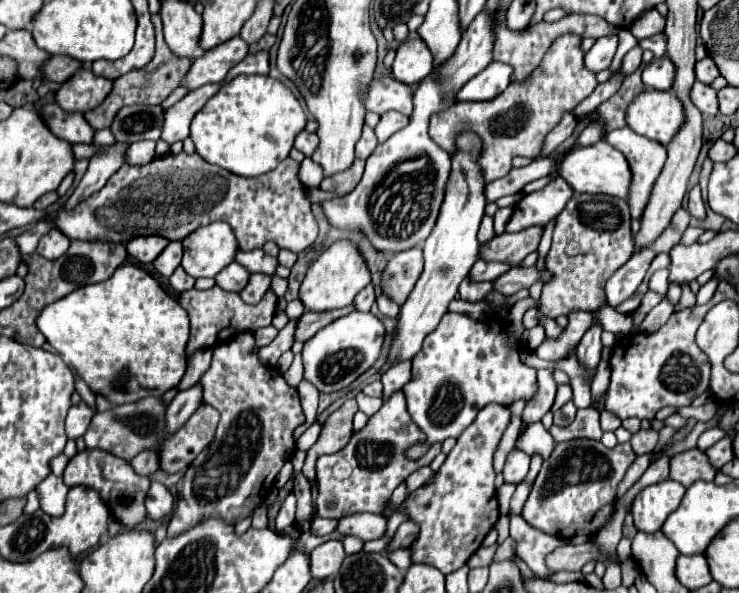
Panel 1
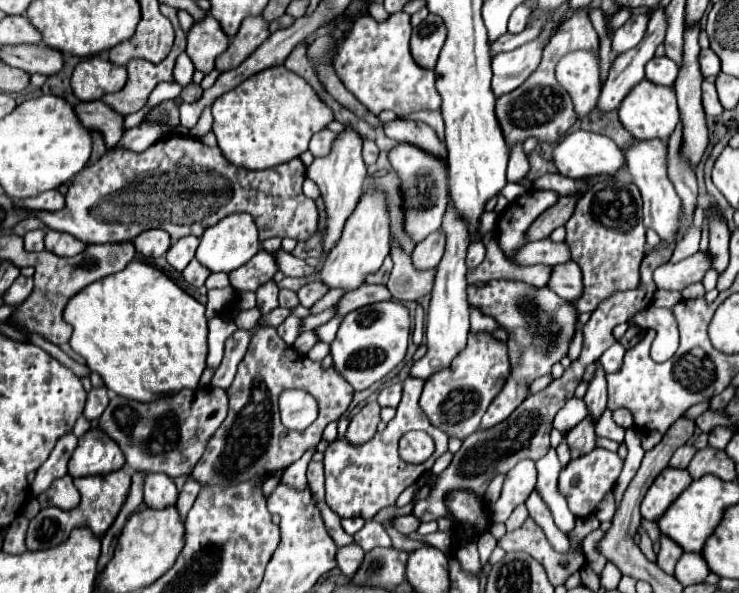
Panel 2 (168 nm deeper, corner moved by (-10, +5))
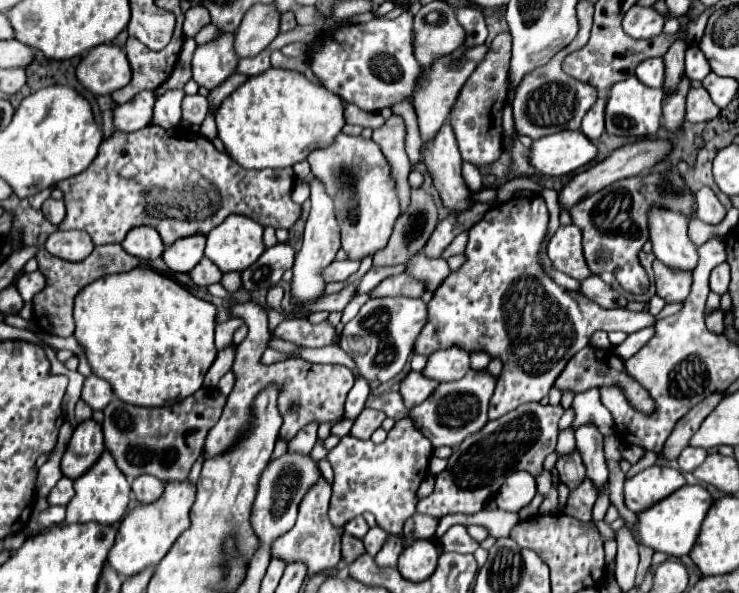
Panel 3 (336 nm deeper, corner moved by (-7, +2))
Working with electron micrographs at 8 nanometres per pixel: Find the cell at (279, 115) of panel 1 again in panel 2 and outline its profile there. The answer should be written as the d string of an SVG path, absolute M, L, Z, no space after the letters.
M284 66L252 74L212 104L212 132L228 162L246 170L266 170L284 164L308 150L314 132L326 128L332 110L316 96L312 86Z

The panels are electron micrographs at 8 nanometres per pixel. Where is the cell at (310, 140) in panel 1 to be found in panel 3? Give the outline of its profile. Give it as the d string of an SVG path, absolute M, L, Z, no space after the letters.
M339 133L331 147L313 151L307 161L311 175L325 185L327 195L333 199L335 219L341 227L341 245L349 253L349 259L363 259L383 249L399 217L399 195L391 165L381 153L381 147L373 139Z

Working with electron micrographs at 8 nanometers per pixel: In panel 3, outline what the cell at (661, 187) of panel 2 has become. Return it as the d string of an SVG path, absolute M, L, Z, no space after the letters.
M655 207L649 211L649 231L653 243L653 255L673 271L693 271L699 255L697 247L687 235L687 217Z

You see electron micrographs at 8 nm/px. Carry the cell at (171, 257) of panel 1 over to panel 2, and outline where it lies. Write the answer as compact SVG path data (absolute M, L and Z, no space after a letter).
M184 236L184 238L176 240L176 242L170 246L170 252L166 254L168 264L170 264L174 270L182 272L182 270L188 266L188 262L194 258L194 252L196 252L196 248L198 248L198 242L200 242L200 240L194 238L194 236Z

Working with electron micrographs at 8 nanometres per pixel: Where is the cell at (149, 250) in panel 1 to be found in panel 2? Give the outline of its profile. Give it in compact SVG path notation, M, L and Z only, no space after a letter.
M146 230L134 238L134 246L142 256L158 258L170 248L170 236L166 236L164 230Z

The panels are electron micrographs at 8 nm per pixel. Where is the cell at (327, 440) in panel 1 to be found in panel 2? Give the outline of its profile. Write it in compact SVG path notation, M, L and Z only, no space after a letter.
M372 400L350 420L350 426L346 430L346 440L354 446L368 442L374 436L378 422L380 422L380 404Z

